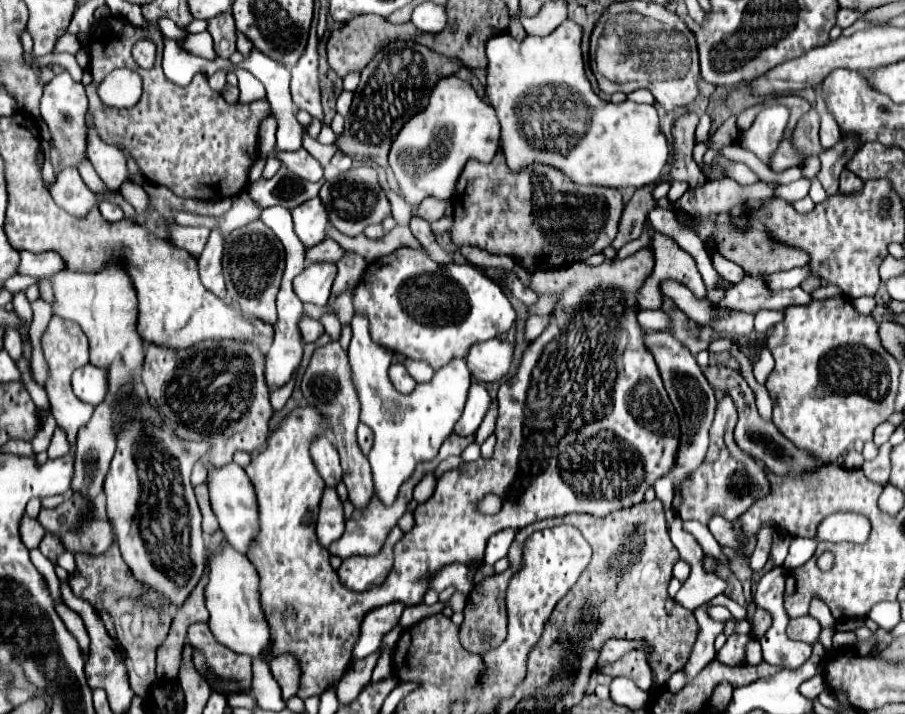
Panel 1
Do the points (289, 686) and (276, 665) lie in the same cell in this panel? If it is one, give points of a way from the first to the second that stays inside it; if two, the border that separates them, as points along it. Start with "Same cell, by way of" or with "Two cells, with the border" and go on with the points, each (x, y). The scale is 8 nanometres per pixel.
Same cell, by way of (287, 673)

